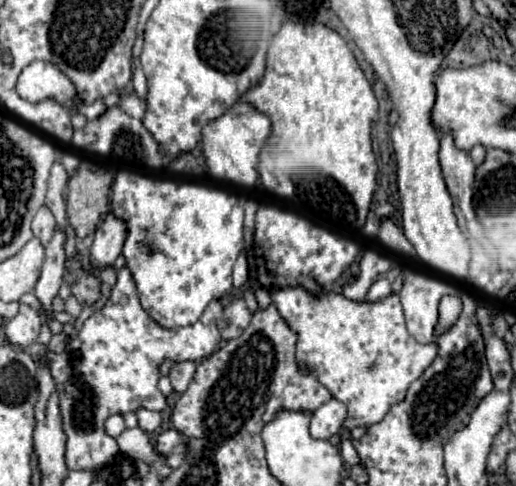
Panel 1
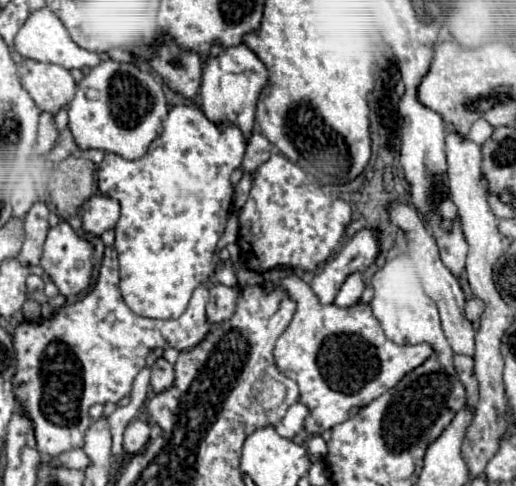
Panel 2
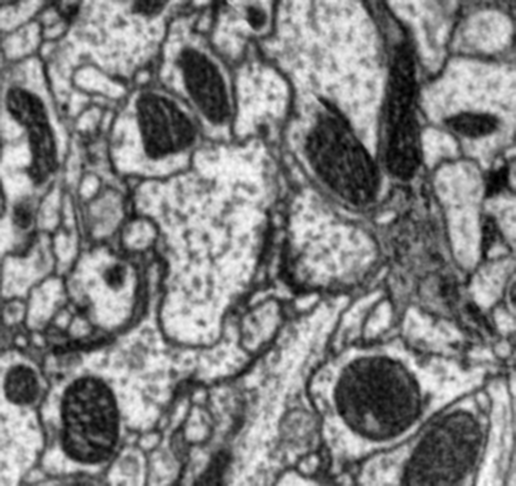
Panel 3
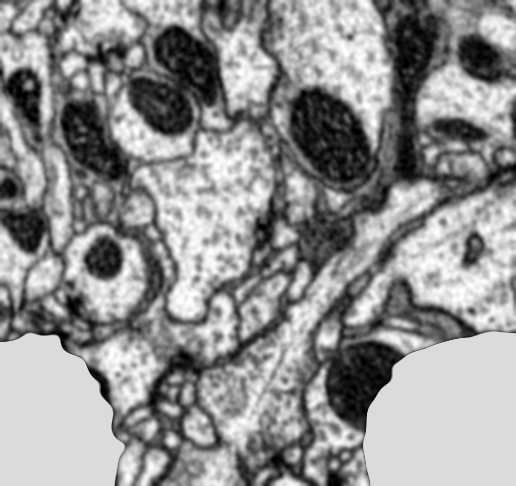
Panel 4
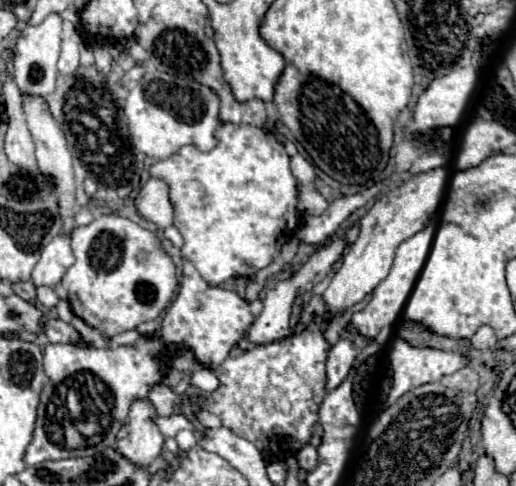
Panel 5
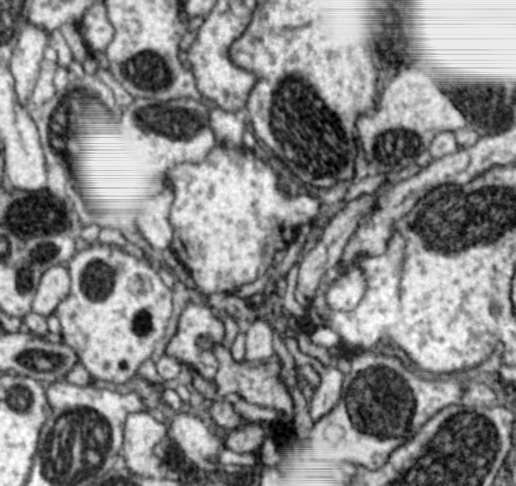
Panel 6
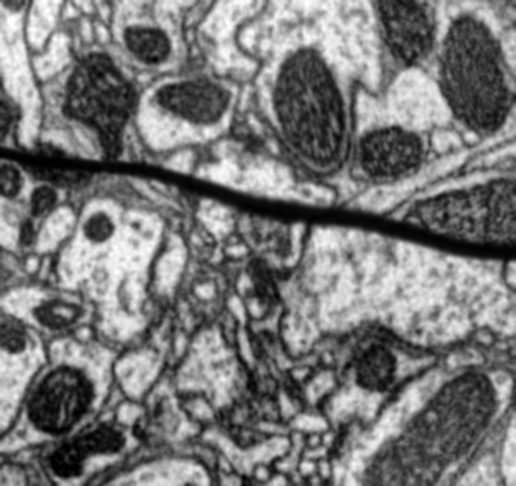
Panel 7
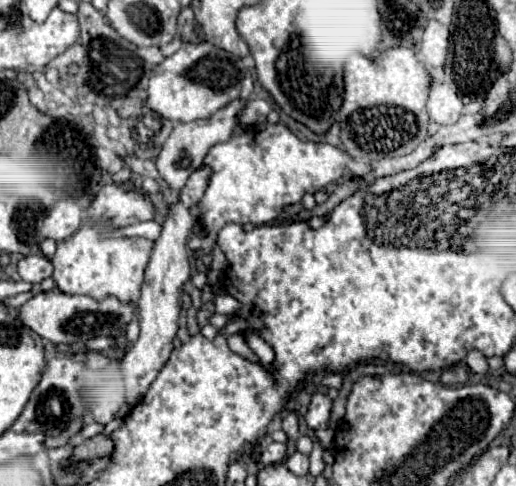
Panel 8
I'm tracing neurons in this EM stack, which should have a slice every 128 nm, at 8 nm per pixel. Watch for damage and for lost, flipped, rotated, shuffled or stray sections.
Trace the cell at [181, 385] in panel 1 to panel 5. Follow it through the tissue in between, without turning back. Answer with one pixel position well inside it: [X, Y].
[241, 455]

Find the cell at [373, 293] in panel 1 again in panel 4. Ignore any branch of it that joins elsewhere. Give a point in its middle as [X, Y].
[515, 234]

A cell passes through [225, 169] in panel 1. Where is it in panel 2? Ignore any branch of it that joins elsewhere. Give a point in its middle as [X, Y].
[230, 84]

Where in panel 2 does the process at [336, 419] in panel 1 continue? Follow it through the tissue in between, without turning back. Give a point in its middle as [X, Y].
[293, 423]

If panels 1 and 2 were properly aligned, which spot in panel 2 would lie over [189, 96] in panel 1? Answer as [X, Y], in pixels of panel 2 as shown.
[192, 57]

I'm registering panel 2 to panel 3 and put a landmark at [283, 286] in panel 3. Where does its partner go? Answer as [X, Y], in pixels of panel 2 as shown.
[252, 249]

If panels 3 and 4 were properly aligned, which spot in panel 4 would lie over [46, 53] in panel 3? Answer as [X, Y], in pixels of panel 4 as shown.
[38, 43]

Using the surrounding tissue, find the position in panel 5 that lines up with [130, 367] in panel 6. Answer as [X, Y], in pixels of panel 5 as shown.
[132, 335]

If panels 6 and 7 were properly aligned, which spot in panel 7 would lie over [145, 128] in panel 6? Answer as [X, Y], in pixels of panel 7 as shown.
[153, 113]

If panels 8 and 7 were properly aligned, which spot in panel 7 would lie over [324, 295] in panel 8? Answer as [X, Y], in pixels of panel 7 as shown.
[326, 277]

